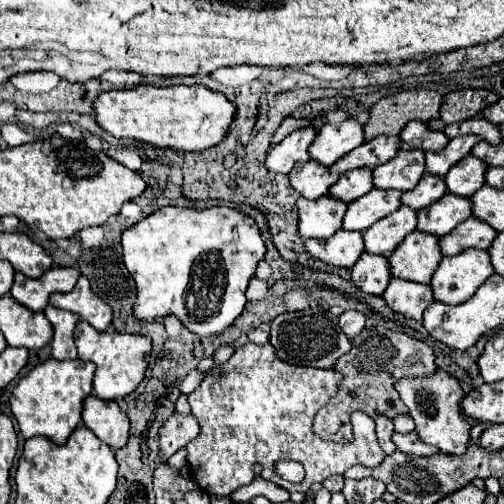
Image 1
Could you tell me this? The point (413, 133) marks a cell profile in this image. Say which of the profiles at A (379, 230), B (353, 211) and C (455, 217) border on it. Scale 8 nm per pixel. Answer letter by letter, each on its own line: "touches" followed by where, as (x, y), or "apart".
A: apart
B: apart
C: apart

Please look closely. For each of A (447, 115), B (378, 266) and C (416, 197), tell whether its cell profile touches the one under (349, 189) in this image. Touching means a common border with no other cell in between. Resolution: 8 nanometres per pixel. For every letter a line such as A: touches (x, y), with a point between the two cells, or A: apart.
A: apart
B: apart
C: apart

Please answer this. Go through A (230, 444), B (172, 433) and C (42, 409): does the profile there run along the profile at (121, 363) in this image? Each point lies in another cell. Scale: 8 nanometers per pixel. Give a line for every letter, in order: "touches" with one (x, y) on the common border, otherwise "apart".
A: apart
B: apart
C: touches (94, 372)

